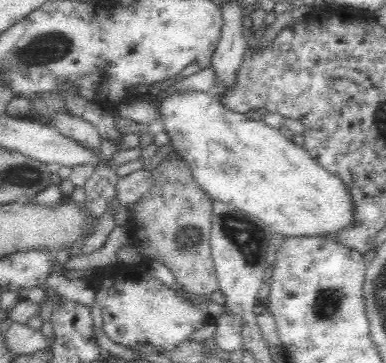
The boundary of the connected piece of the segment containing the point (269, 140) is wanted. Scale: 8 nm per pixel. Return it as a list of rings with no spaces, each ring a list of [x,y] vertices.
[[[185,92],[170,95],[157,102],[162,115],[163,129],[171,138],[177,154],[191,169],[193,178],[212,199],[226,202],[259,218],[273,234],[286,237],[319,236],[331,239],[354,222],[351,191],[337,175],[321,167],[309,154],[287,140],[279,130],[261,120],[252,120],[235,113],[222,104],[211,92]]]

